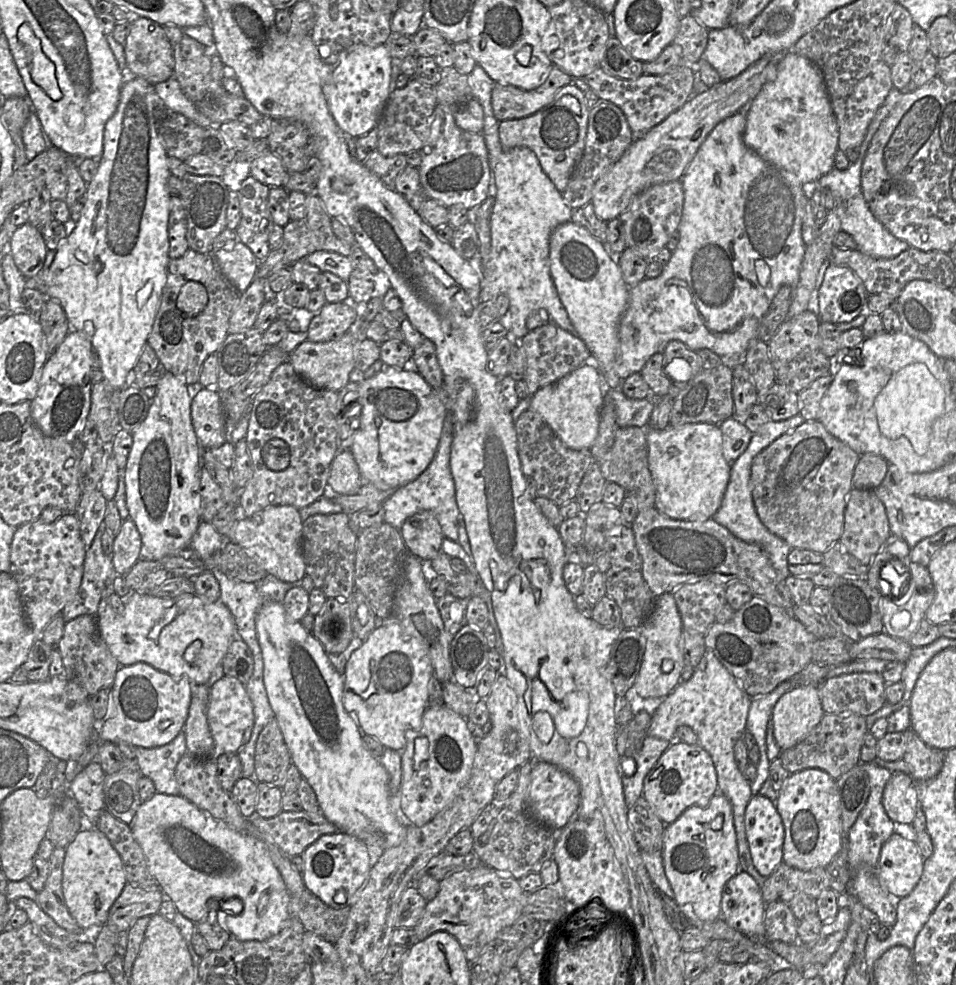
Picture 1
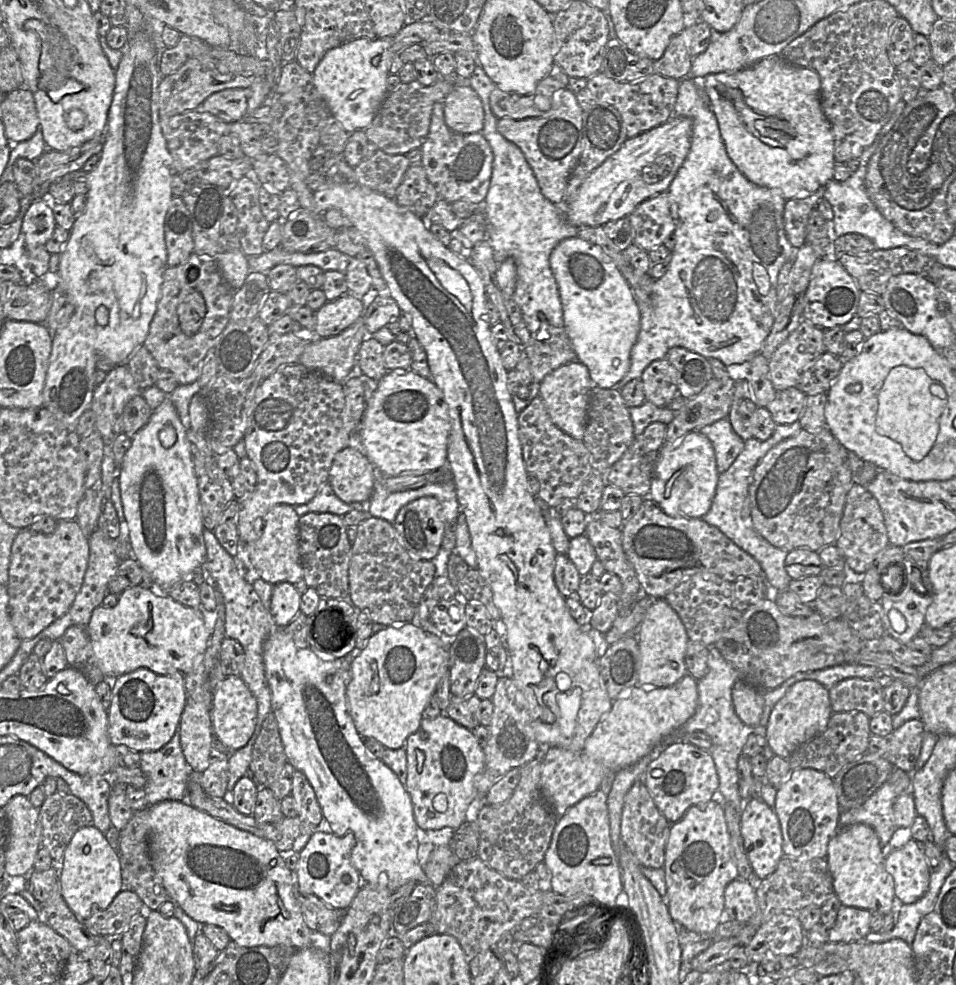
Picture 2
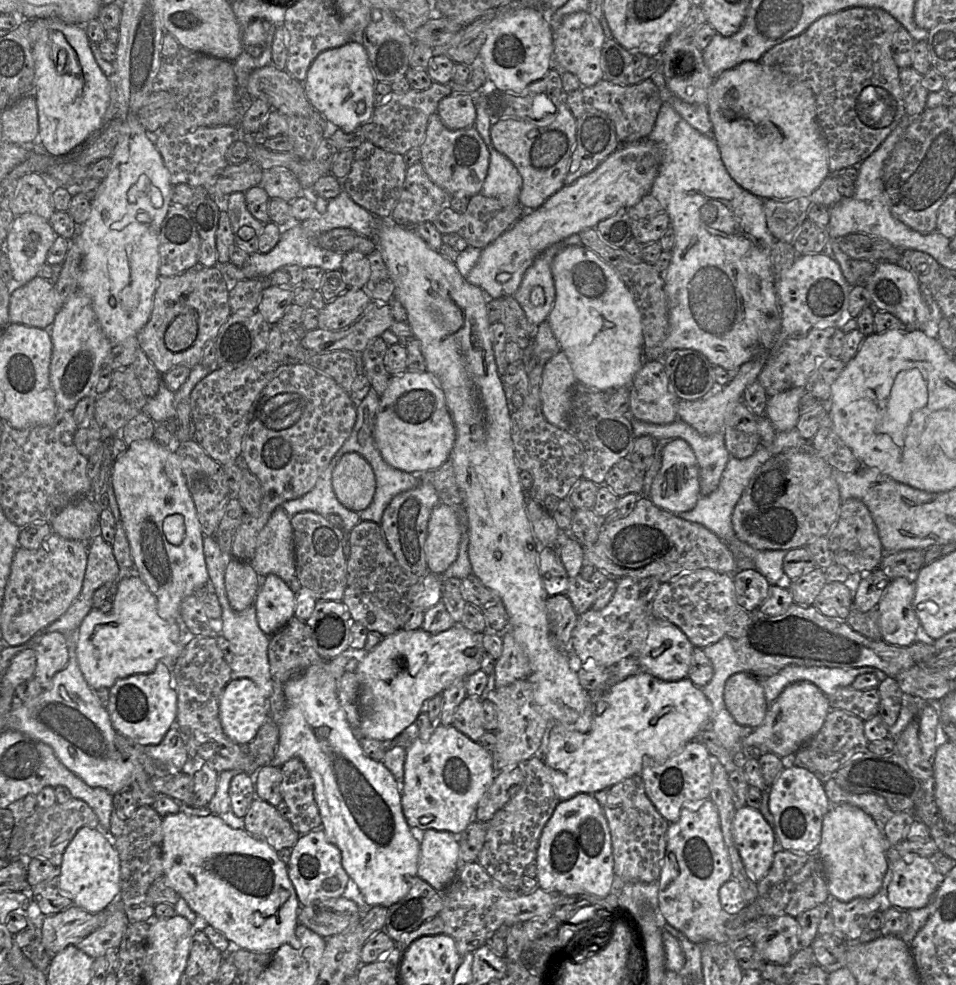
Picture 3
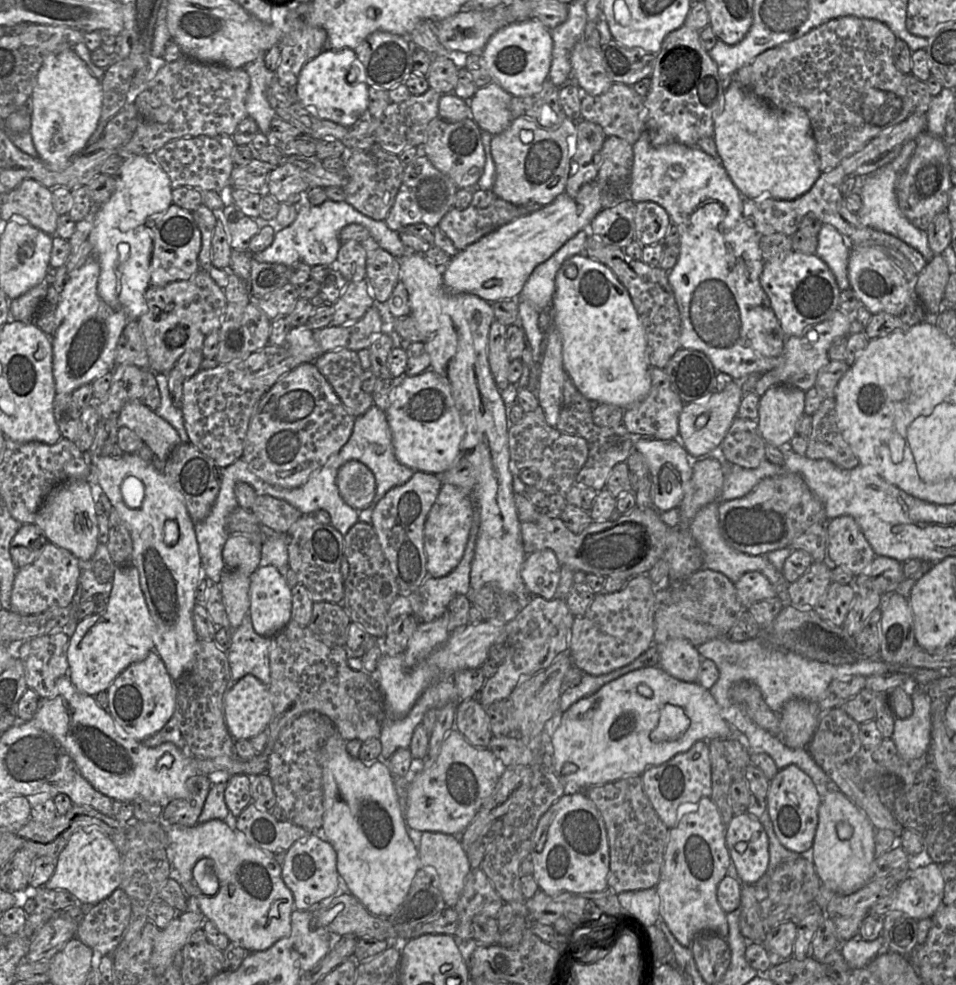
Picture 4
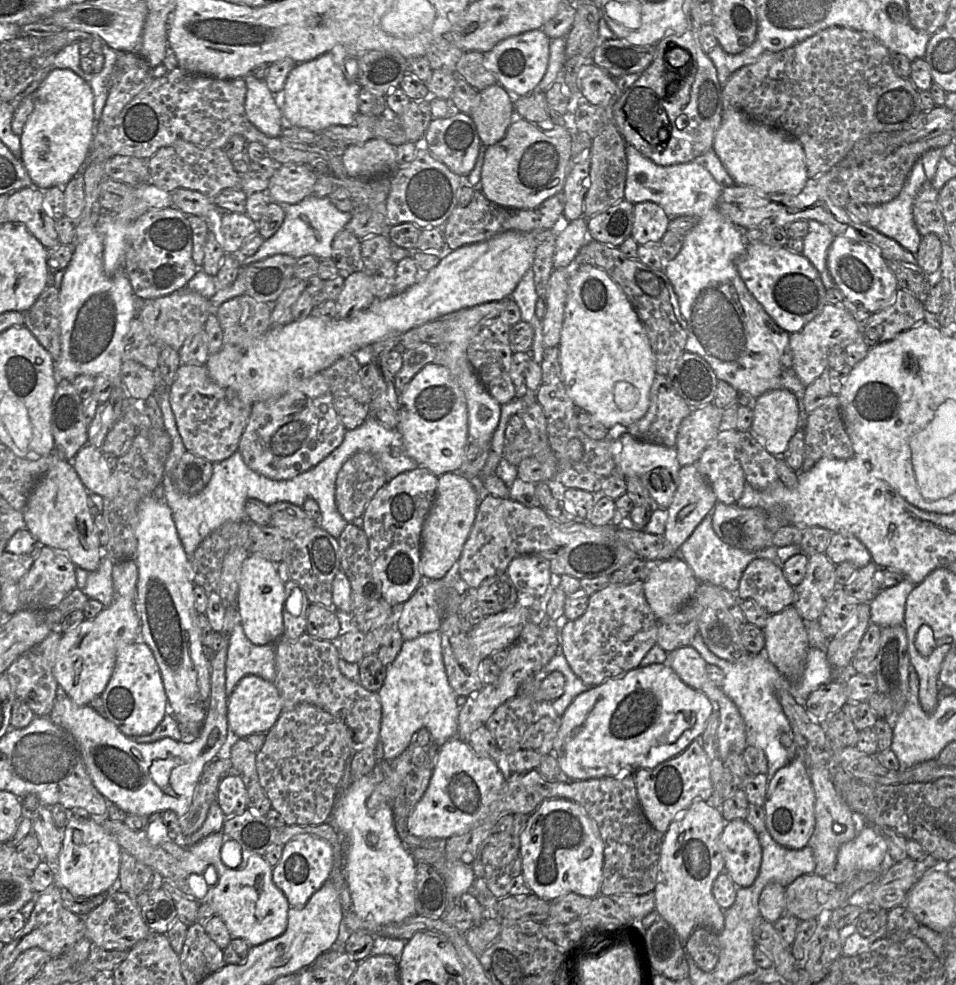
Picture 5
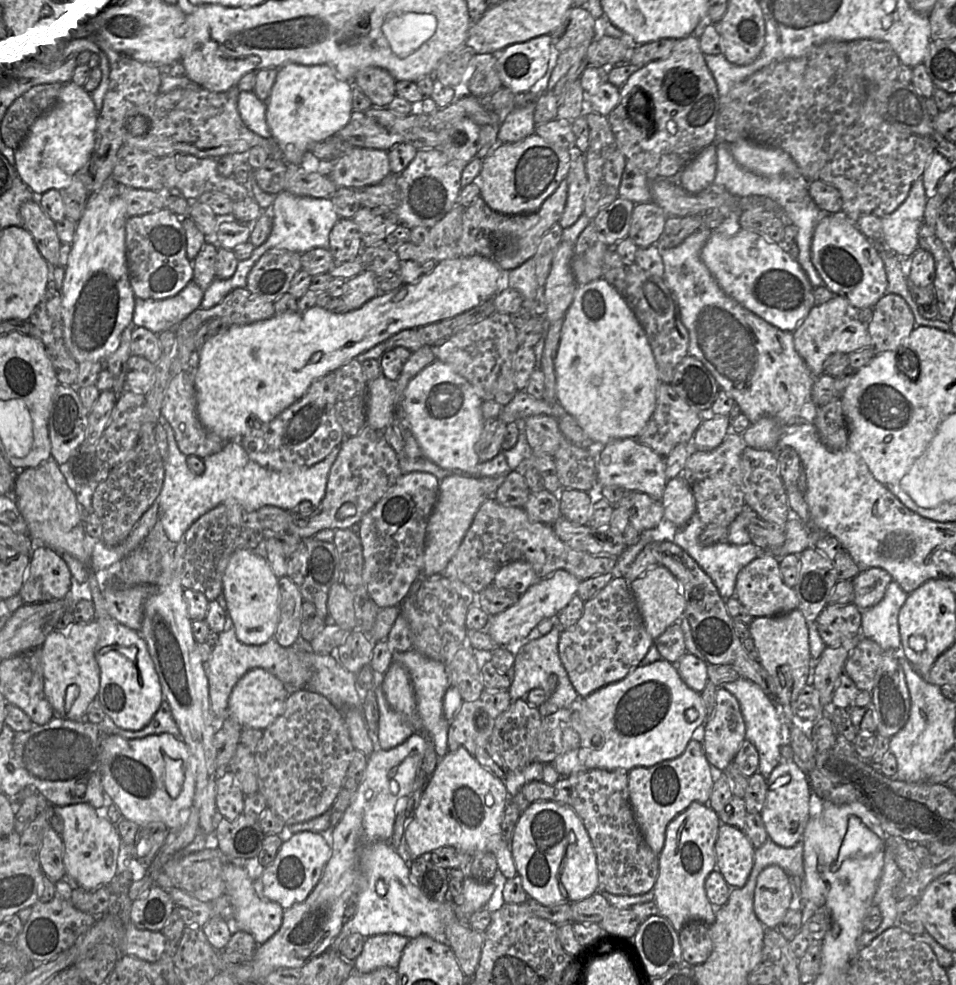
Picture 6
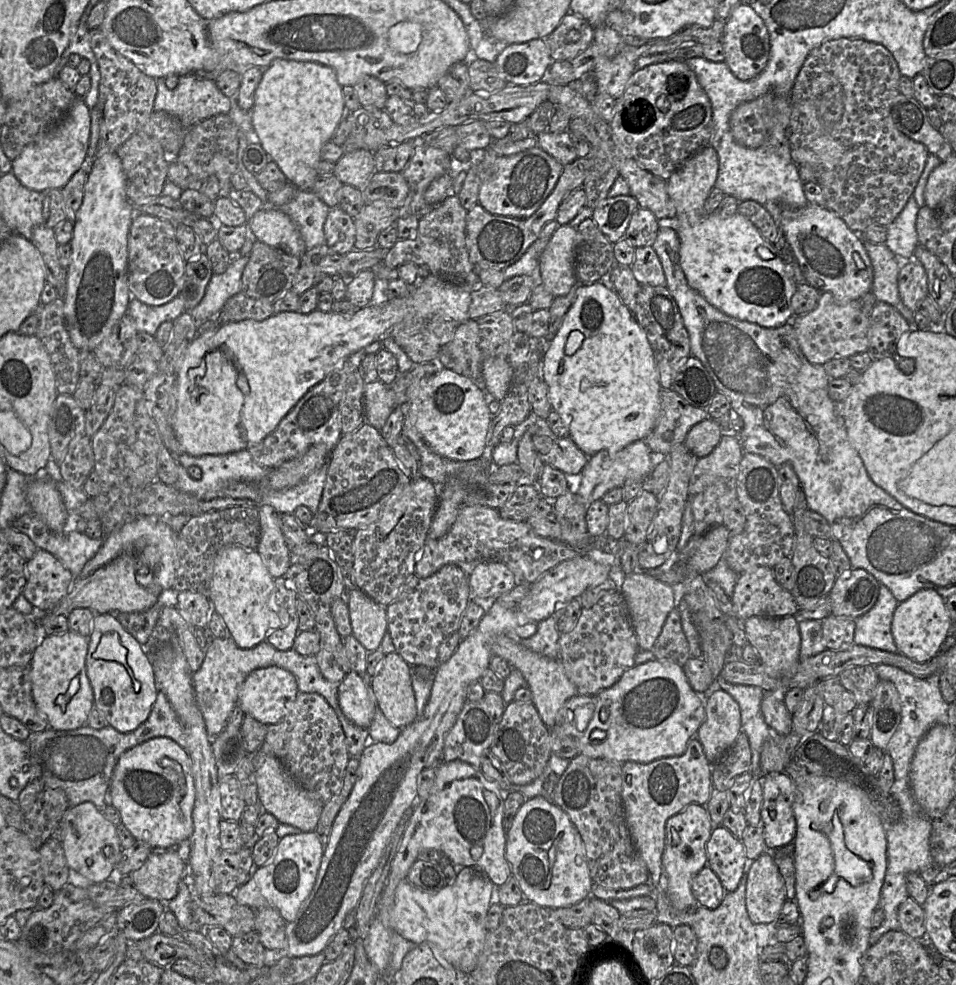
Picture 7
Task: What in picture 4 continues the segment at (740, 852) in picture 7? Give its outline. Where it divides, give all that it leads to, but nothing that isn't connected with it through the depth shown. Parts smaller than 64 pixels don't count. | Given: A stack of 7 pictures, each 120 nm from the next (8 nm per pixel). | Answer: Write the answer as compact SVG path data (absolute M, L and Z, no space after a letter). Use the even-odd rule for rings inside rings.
M748 812L735 814L726 827L726 844L731 858L731 865L727 875L738 878L741 884L755 884L766 873L769 864L769 846L767 833L760 820L750 815ZM743 841L747 844L743 853L739 853L735 846Z

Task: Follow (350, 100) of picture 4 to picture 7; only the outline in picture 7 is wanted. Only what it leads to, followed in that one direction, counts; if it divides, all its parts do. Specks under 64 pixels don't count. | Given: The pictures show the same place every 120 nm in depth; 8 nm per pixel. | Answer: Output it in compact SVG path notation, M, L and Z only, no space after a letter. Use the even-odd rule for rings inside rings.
M275 59L265 68L255 91L251 116L259 143L278 164L288 182L299 190L312 191L319 175L321 150L346 117L342 89L335 71L328 66Z

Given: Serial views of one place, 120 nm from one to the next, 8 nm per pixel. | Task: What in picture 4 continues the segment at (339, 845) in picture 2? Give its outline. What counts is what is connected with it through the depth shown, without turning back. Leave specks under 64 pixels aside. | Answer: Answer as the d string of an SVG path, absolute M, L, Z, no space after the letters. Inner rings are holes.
M319 832L310 833L293 843L281 866L282 879L293 894L294 908L299 911L311 909L313 905L333 897L340 890L337 853Z

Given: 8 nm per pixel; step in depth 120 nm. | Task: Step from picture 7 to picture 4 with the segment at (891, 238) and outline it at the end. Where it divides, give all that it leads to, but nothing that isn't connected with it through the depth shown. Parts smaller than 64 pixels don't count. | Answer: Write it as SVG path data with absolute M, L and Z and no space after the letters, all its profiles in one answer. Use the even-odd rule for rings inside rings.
M908 141L893 161L867 175L860 175L860 177L863 177L863 186L860 192L862 207L856 214L865 226L884 231L901 239L909 246L919 251L926 261L929 262L933 259L935 254L929 247L927 233L915 227L903 215L896 196L896 183L906 169L915 148L916 141Z

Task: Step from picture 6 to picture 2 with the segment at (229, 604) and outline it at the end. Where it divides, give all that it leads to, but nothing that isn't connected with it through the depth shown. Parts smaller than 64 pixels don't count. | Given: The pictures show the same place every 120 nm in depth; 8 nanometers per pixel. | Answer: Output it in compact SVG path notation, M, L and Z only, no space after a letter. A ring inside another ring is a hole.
M289 582L275 584L269 611L278 628L286 627L300 612L301 594Z

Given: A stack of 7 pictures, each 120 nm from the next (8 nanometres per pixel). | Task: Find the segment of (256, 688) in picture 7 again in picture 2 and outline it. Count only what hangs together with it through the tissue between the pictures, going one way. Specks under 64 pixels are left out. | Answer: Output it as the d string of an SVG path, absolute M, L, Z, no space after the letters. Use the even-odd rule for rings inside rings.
M239 675L227 676L213 695L211 721L216 740L227 750L237 751L252 737L258 716L257 701Z

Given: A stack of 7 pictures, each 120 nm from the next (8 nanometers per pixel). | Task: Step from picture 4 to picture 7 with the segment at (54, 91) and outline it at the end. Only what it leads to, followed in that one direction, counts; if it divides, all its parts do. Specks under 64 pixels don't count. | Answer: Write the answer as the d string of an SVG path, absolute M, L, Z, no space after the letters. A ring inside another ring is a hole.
M76 96L70 110L57 124L40 133L27 144L12 161L11 171L20 183L37 192L62 189L82 166L87 155L90 139L90 110L83 98Z

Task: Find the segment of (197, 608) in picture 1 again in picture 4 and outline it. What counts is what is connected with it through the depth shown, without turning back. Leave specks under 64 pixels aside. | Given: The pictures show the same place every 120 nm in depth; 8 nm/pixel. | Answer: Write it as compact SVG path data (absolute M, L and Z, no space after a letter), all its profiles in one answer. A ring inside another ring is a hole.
M132 564L116 566L106 609L80 620L69 637L68 673L81 693L95 696L106 691L129 665L143 661L154 650L155 624L140 586L138 569Z

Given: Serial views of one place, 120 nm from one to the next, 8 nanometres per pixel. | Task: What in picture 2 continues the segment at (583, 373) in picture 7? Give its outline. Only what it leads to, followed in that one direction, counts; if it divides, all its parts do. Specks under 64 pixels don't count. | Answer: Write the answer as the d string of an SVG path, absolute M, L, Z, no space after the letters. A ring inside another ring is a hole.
M580 237L562 240L550 255L558 285L564 328L577 355L599 388L613 388L630 368L630 354L640 331L641 313L632 290L600 246Z

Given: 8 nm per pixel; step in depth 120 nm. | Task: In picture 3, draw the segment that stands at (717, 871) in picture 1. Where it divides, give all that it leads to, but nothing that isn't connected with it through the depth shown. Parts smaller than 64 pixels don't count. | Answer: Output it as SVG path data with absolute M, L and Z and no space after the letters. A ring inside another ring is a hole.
M708 798L698 806L682 808L679 820L669 824L666 842L658 879L658 910L694 943L727 943L727 922L732 916L722 908L719 890L732 878L732 865L713 801Z

